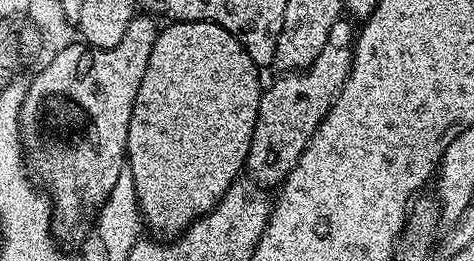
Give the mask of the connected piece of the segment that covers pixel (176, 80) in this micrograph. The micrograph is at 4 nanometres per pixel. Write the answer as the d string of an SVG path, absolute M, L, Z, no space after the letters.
M172 21L167 25L169 27L165 31L163 28L157 34L154 53L150 53L150 61L146 65L146 77L142 77L138 97L134 101L134 113L130 117L128 158L126 160L127 170L133 173L134 186L137 190L137 203L140 206L143 222L146 224L147 230L156 237L181 235L195 219L201 219L208 211L213 211L220 198L230 189L230 185L241 178L248 161L248 150L252 144L252 134L254 133L254 125L258 117L258 105L262 94L261 72L258 70L256 62L248 56L246 49L225 27L219 27L207 21L203 23Z

